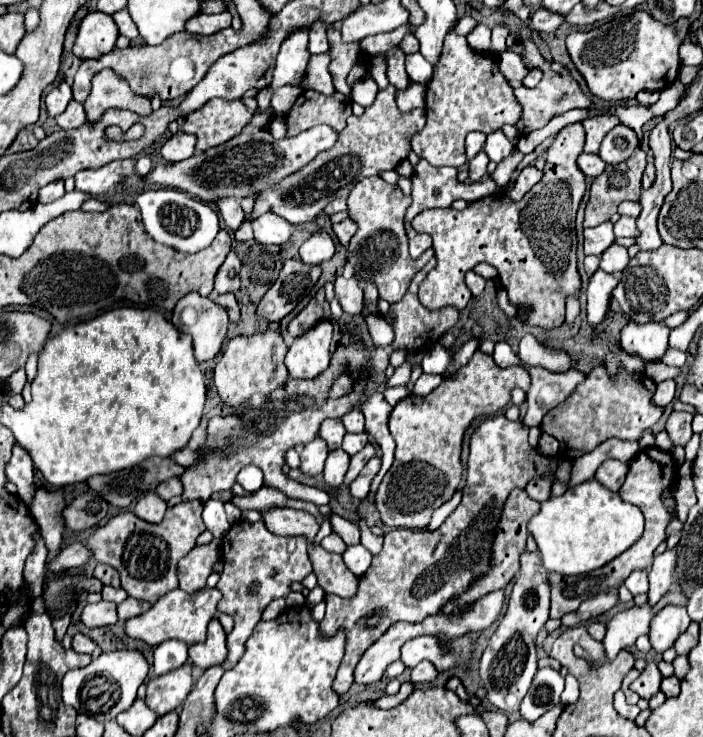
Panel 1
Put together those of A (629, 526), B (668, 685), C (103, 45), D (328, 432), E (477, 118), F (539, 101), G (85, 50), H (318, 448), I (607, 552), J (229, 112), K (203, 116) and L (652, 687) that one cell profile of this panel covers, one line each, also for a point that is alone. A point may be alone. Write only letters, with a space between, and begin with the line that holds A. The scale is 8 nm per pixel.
A I
B
C G
D
E
F
H
J K
L

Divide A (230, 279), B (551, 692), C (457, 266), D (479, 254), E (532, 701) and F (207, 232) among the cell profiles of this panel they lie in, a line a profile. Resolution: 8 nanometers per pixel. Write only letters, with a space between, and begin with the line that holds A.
A
B E
C D
F

